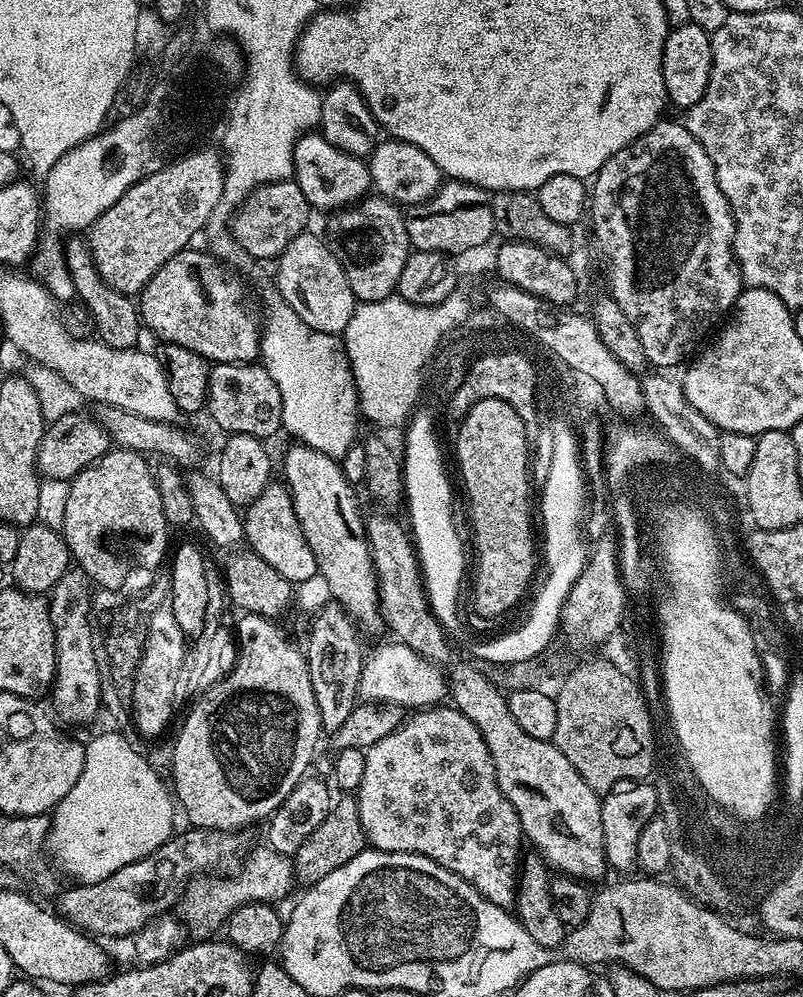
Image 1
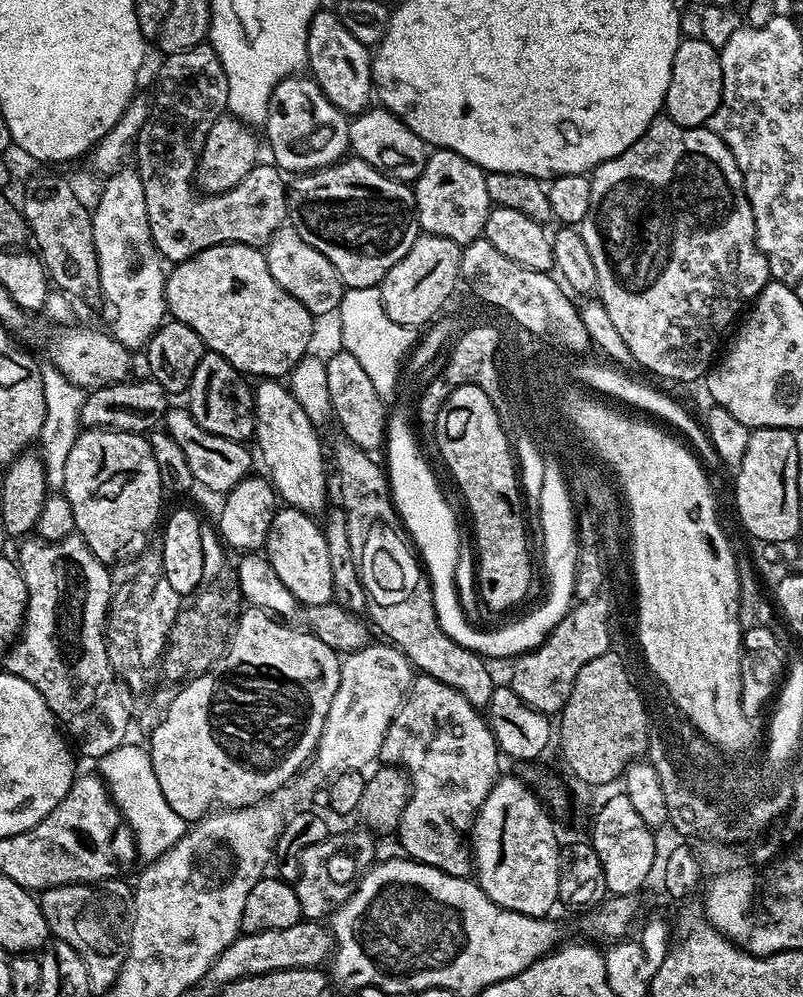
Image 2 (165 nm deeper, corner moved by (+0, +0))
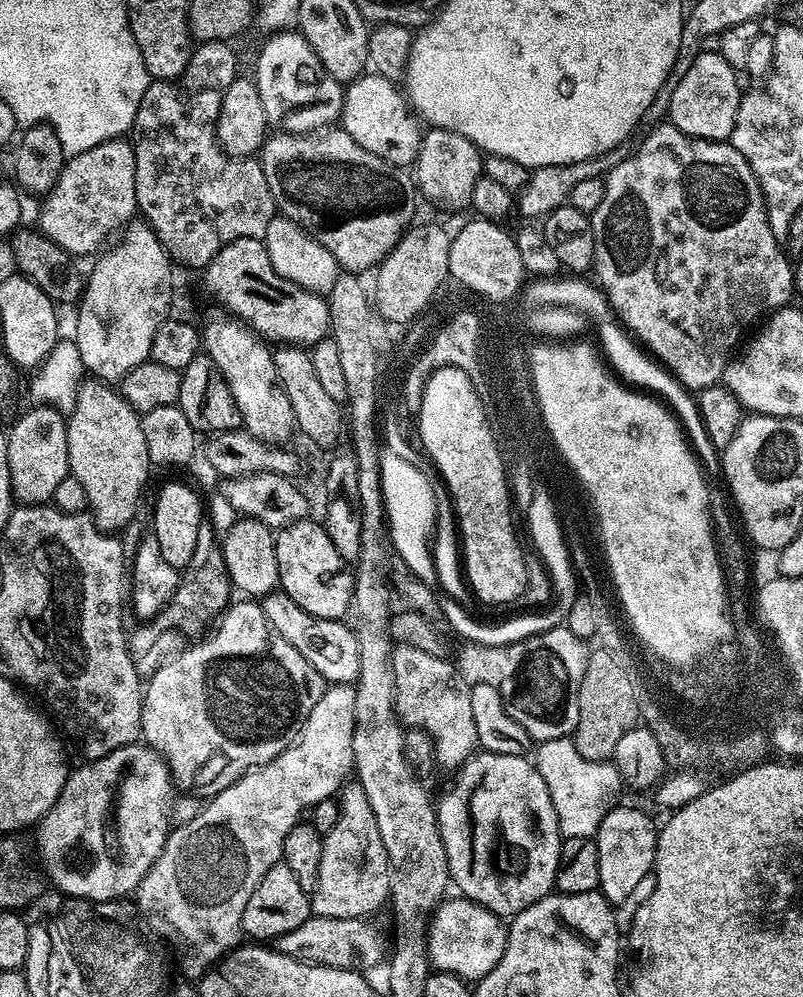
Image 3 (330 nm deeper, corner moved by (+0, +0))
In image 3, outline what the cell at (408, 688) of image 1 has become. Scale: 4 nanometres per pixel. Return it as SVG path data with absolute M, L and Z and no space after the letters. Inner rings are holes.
M336 686L325 691L318 706L310 710L310 718L306 718L295 742L282 750L278 758L266 762L261 768L249 770L242 778L226 786L226 790L211 797L205 803L208 805L193 820L169 831L162 854L158 854L154 866L150 866L146 878L142 878L134 900L139 915L145 921L148 919L162 935L168 936L174 947L184 948L186 975L193 978L203 976L241 943L242 910L246 910L246 902L250 902L250 894L254 894L254 886L262 882L266 870L281 863L284 839L293 826L301 823L300 812L307 813L318 802L333 799L349 779L347 776L353 775L355 754L352 752L352 739L356 726L353 693L348 686Z

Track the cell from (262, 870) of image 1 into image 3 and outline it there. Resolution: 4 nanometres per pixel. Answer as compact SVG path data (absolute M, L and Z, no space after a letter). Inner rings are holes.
M349 783L343 789L339 802L340 817L337 825L324 836L322 866L318 866L318 882L310 893L310 903L313 913L318 916L355 920L368 918L371 912L378 911L383 904L385 907L390 900L386 846L382 846L378 822L359 783Z

